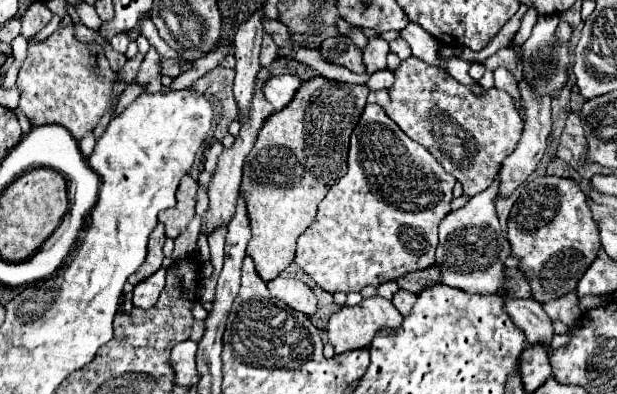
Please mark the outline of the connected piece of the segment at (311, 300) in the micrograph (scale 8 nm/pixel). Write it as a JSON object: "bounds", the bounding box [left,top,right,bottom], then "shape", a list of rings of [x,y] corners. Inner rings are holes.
{"bounds":[267,276,317,316],"shape":[[[279,276],[271,280],[267,286],[275,298],[283,300],[293,310],[303,312],[305,316],[313,316],[317,312],[317,298],[303,280],[291,276]]]}

